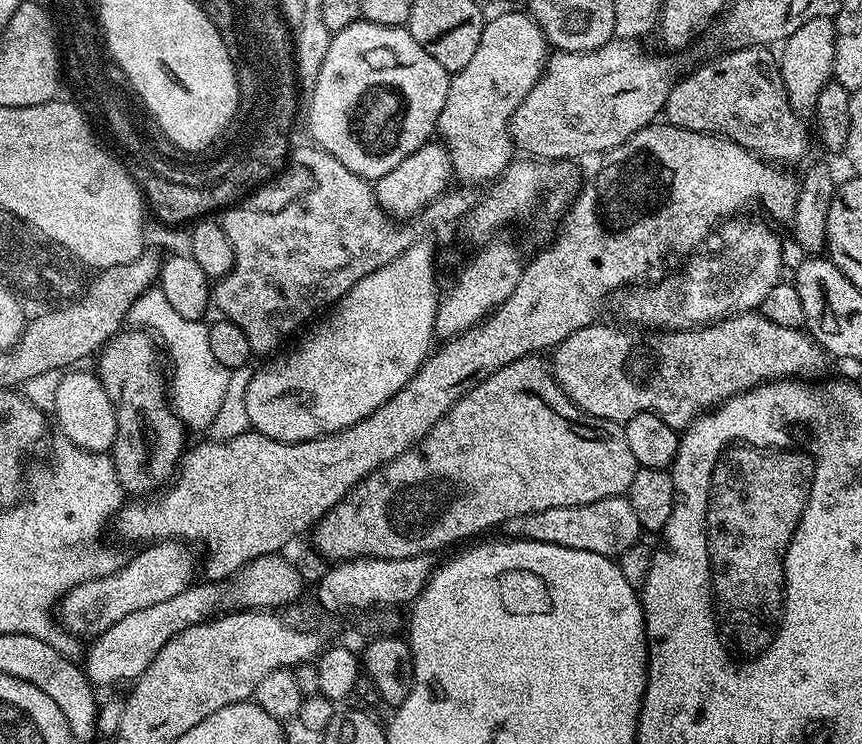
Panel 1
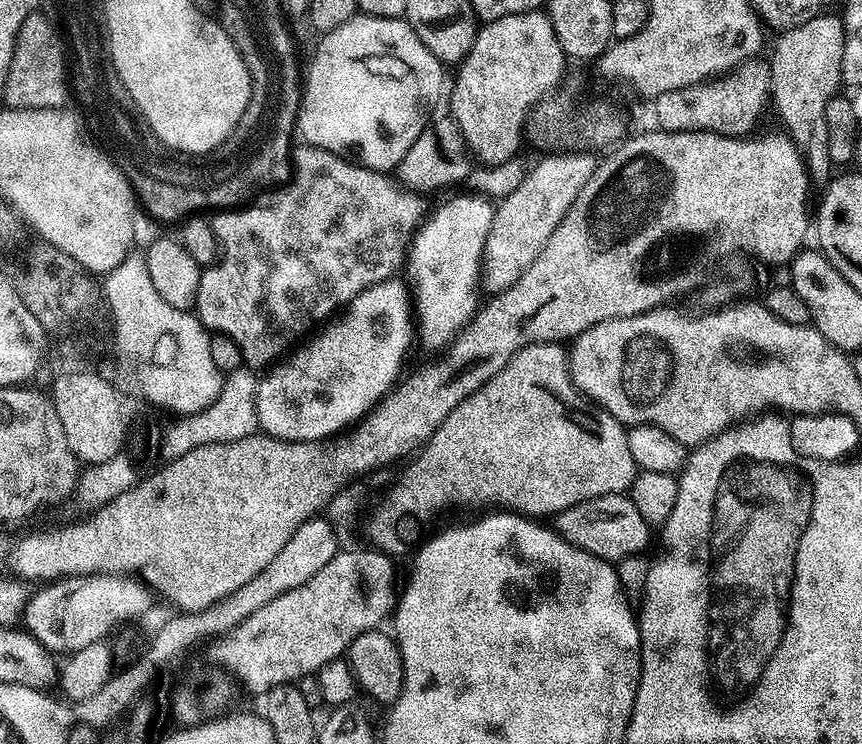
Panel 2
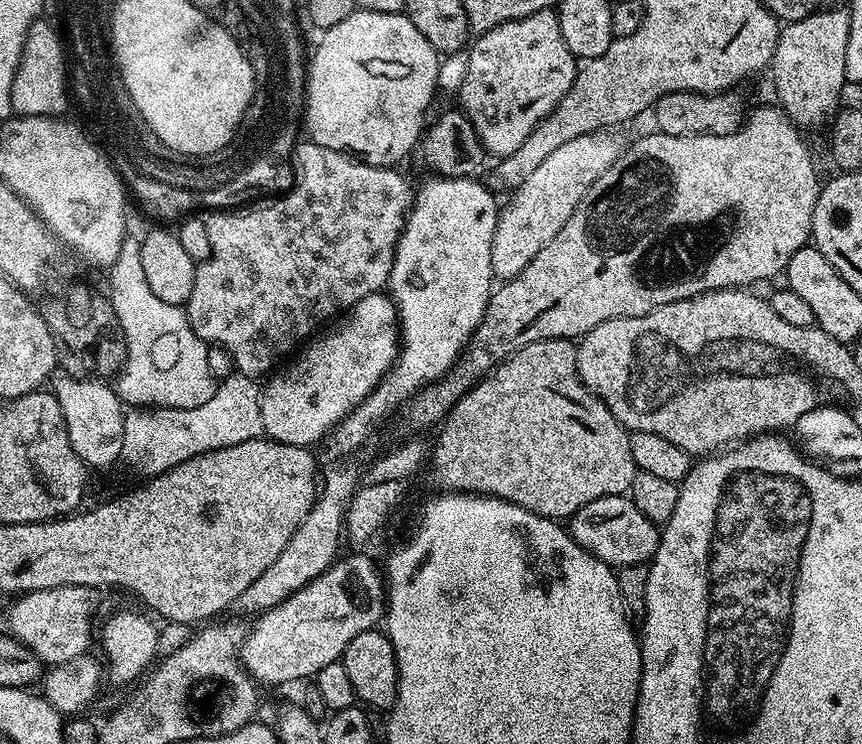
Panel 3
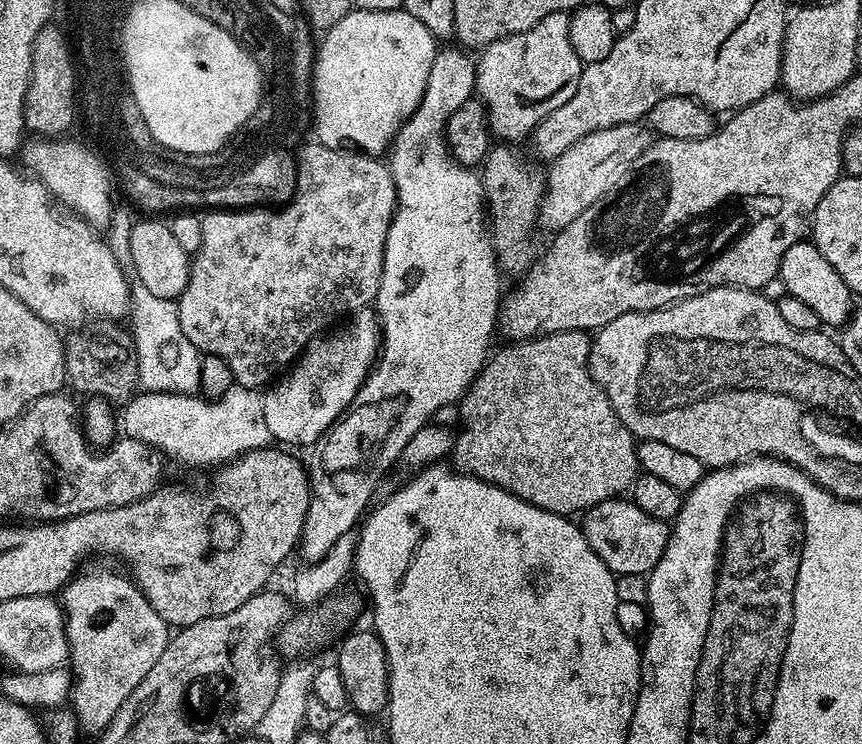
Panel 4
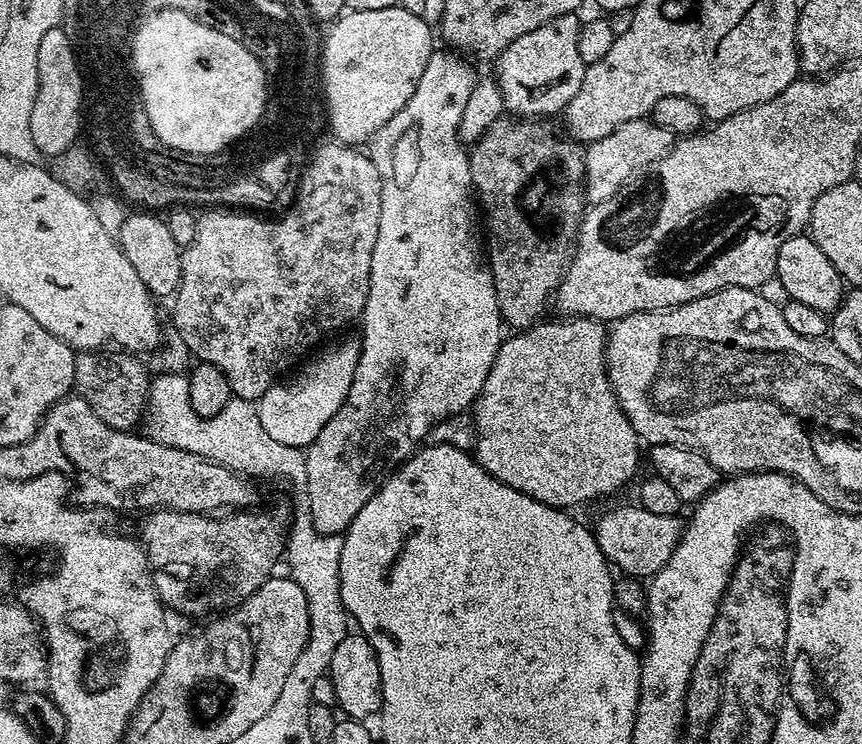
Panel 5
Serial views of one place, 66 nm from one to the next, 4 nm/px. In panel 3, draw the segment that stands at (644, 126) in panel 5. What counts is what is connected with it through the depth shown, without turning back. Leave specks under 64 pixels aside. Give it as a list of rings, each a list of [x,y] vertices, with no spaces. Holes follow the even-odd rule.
[[[619,131],[591,132],[566,142],[566,146],[558,146],[558,150],[554,150],[554,154],[550,154],[550,158],[542,161],[530,173],[530,178],[526,178],[526,182],[522,182],[522,186],[518,186],[511,193],[512,201],[505,208],[503,205],[499,209],[494,238],[490,246],[492,275],[497,281],[515,280],[518,273],[526,270],[526,266],[534,258],[534,254],[538,254],[538,250],[542,250],[542,246],[546,246],[546,242],[550,242],[550,238],[554,238],[554,234],[558,234],[558,230],[562,230],[566,226],[570,214],[574,214],[576,207],[584,201],[584,196],[590,190],[590,186],[594,186],[596,179],[624,153],[626,140],[623,140],[616,132]]]

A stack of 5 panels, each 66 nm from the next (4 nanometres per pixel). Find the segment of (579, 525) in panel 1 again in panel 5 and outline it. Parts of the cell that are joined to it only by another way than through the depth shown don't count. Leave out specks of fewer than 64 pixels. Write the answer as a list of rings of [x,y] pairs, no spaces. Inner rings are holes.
[[[639,506],[612,508],[597,524],[594,524],[596,541],[613,569],[621,568],[625,577],[651,578],[670,562],[670,554],[680,541],[686,527],[679,515],[650,514],[650,510]]]

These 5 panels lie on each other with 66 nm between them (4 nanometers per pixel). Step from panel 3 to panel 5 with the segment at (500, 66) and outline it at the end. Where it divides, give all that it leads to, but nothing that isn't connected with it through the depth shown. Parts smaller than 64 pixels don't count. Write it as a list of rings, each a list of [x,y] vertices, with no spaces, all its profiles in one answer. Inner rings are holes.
[[[575,12],[562,14],[549,24],[514,38],[506,50],[495,57],[494,79],[502,90],[505,109],[516,118],[548,118],[551,112],[563,113],[564,107],[582,86],[585,65],[578,55],[581,17]]]

